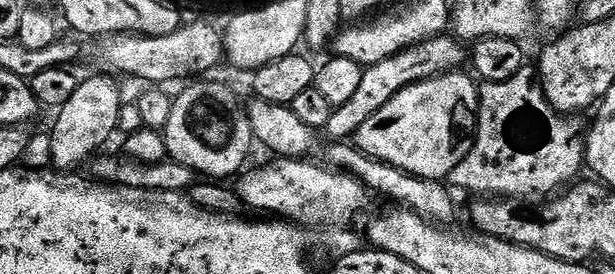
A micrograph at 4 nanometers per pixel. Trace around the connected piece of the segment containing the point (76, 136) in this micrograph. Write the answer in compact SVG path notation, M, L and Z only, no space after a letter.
M94 73L91 79L83 78L78 84L76 93L72 93L69 99L62 107L57 108L54 119L54 128L50 131L50 159L55 168L62 173L70 173L81 165L89 164L90 160L95 158L96 153L103 150L102 147L118 131L118 122L120 121L120 109L124 102L122 91L113 83L111 76L106 73Z

